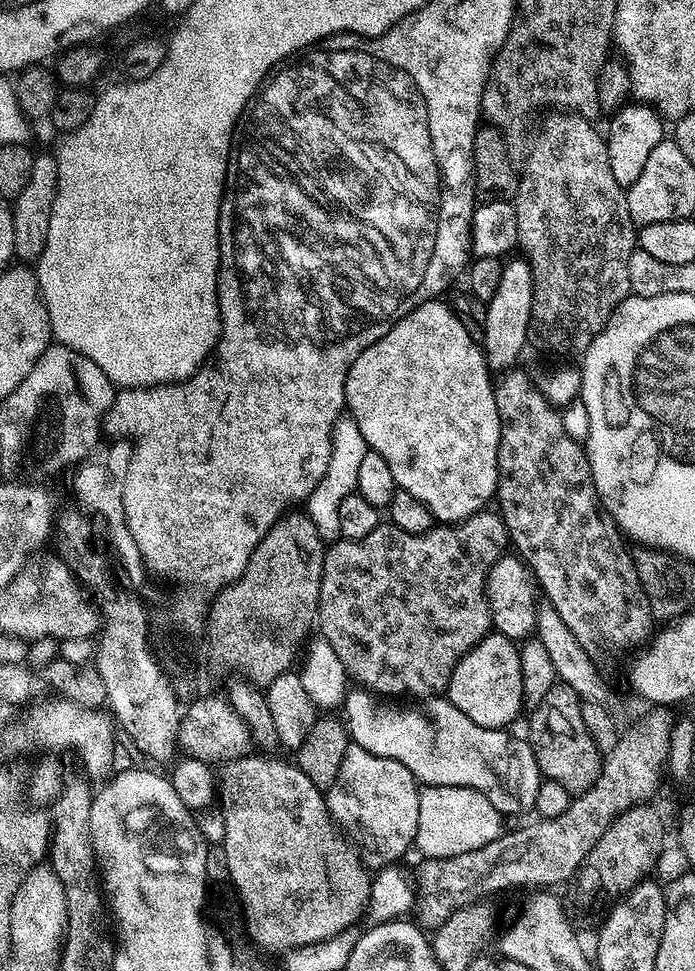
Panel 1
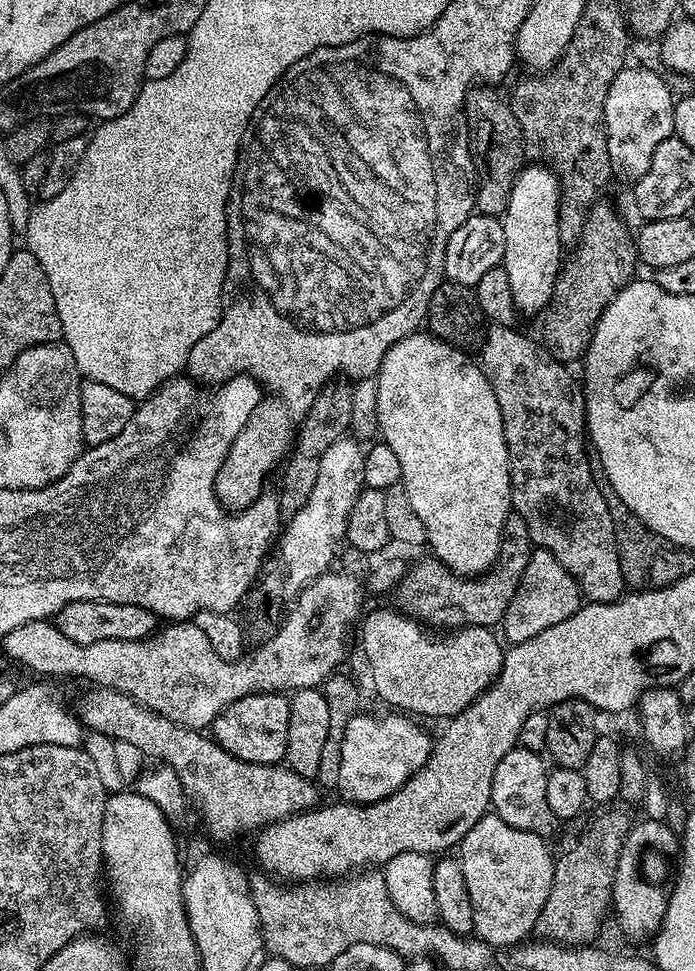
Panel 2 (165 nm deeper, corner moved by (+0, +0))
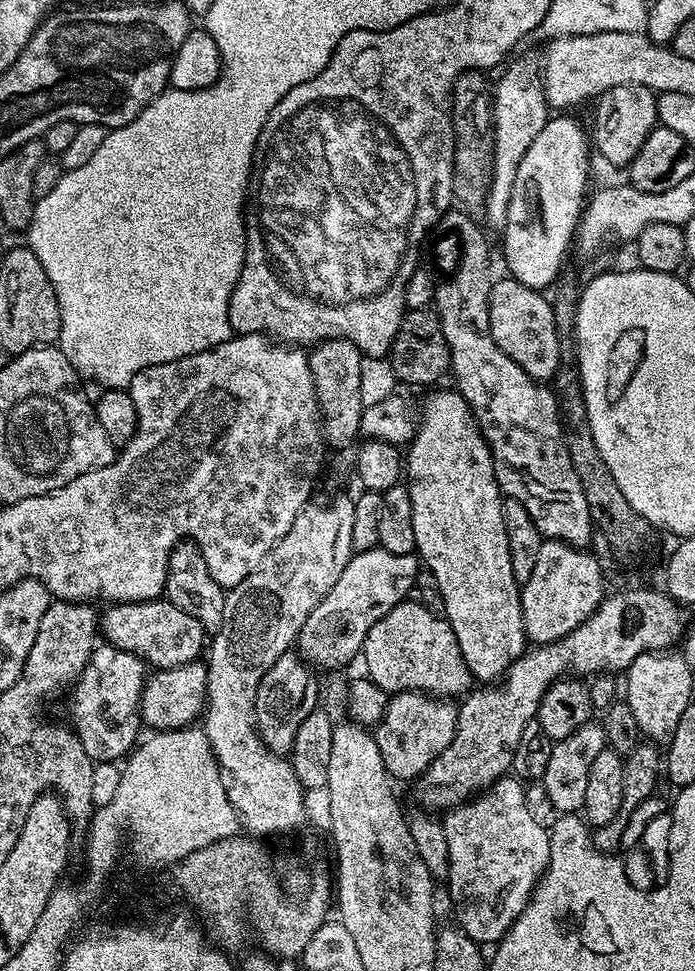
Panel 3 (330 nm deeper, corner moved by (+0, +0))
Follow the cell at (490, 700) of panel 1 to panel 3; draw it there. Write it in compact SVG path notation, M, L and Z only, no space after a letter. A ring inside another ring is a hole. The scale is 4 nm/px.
M405 602L394 606L390 614L386 614L378 622L374 622L374 626L370 626L362 649L362 660L364 656L364 664L368 667L366 676L387 694L423 692L441 698L463 697L473 687L474 677L468 669L466 658L462 656L458 638L454 638L452 625L443 615L435 616L430 609L412 603Z

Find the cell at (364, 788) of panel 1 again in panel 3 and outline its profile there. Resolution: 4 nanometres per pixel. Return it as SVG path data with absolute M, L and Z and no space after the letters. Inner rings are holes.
M398 692L389 699L385 706L384 716L375 725L374 735L378 742L378 750L382 754L382 762L386 766L388 775L400 780L415 781L425 770L450 746L456 733L459 711L451 699L441 698L423 692Z

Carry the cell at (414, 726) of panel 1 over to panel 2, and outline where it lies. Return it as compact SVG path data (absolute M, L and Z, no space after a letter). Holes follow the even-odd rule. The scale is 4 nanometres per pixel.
M517 746L508 751L498 764L491 783L491 807L508 826L543 834L547 823L554 819L546 797L549 769L542 759L539 753Z

